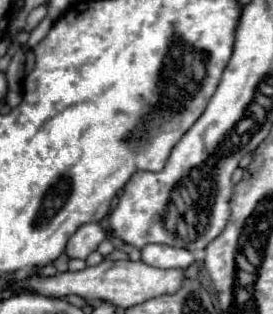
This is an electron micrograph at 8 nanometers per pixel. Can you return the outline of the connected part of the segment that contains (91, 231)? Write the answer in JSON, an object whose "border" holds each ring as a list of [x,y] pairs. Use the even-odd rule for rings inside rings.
{"border":[[[100,224],[80,226],[70,238],[70,242],[66,244],[66,254],[68,258],[86,260],[88,254],[92,254],[104,238],[106,238],[106,232],[100,228]]]}

